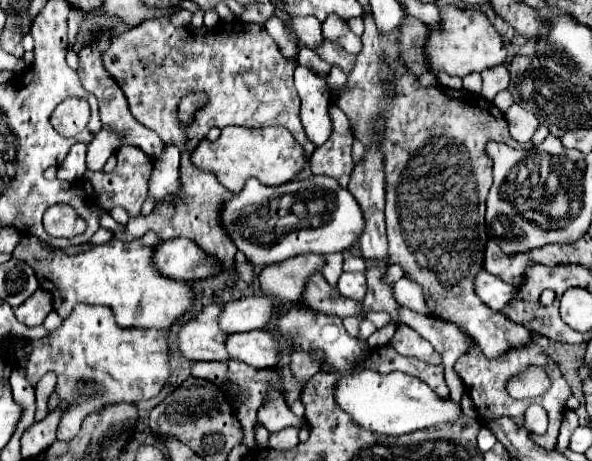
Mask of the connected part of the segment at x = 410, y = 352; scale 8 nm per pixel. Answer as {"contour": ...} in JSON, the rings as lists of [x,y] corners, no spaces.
{"contour":[[[400,324],[394,338],[390,340],[390,346],[398,352],[398,354],[404,354],[404,356],[414,356],[422,362],[428,362],[428,364],[440,364],[442,358],[440,354],[432,348],[432,344],[428,340],[424,340],[418,332],[414,332],[410,326],[406,324]]]}

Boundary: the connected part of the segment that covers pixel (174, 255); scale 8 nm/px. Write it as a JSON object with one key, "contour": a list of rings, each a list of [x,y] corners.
{"contour":[[[188,238],[162,240],[158,246],[154,246],[152,262],[164,278],[184,282],[214,276],[216,270],[220,270],[220,266],[216,266],[216,262],[212,262],[212,258],[208,258]]]}

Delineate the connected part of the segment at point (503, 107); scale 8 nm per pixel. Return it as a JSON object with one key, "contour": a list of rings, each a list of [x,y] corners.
{"contour":[[[508,89],[498,93],[493,100],[493,104],[496,104],[502,112],[505,112],[513,103],[514,99]]]}

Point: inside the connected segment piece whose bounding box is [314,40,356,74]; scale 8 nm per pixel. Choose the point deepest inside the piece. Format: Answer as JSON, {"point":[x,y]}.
{"point":[330,52]}

